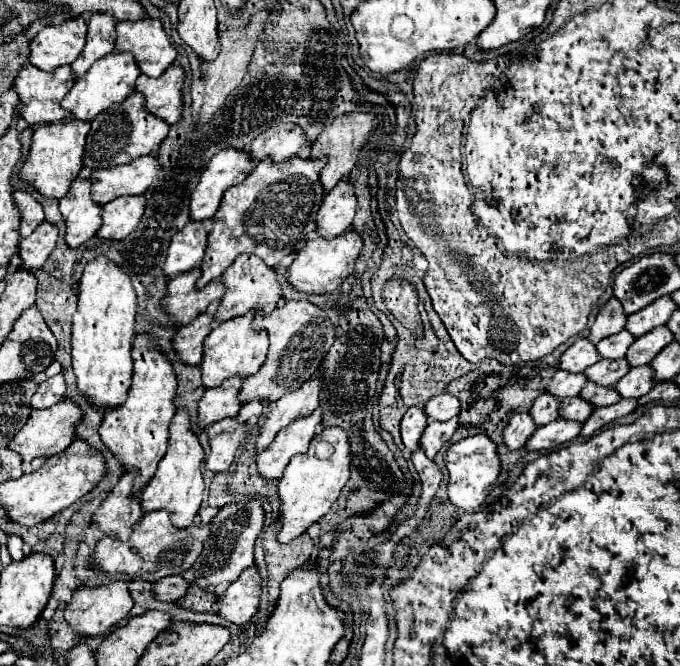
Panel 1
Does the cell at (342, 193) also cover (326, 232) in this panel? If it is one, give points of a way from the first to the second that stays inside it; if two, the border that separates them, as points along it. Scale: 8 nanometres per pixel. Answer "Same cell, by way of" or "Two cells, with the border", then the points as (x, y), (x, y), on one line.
Same cell, by way of (327, 209)

